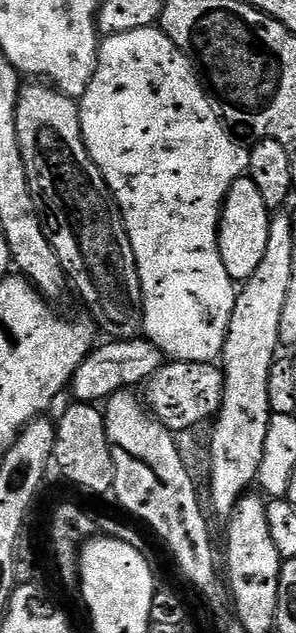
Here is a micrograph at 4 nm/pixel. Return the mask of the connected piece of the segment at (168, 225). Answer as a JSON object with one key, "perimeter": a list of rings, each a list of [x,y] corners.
{"perimeter":[[[158,26],[146,27],[145,29],[133,29],[133,33],[117,33],[116,35],[108,35],[99,44],[99,64],[97,65],[97,73],[93,73],[93,81],[89,81],[89,85],[85,89],[82,99],[78,100],[79,104],[79,120],[81,121],[81,133],[83,140],[87,146],[87,152],[91,154],[91,160],[97,165],[97,169],[102,173],[103,179],[107,182],[107,188],[111,191],[111,196],[115,198],[115,206],[121,209],[123,216],[123,224],[127,230],[129,241],[133,245],[133,257],[137,261],[137,269],[141,277],[141,289],[143,290],[143,330],[142,334],[150,339],[153,345],[157,345],[157,349],[163,352],[168,360],[178,361],[180,363],[215,363],[223,354],[223,346],[225,345],[225,336],[229,329],[229,317],[233,317],[233,307],[235,305],[235,297],[237,294],[236,280],[229,277],[229,273],[225,273],[225,261],[221,261],[221,253],[219,252],[219,218],[223,216],[223,202],[229,193],[229,189],[235,181],[244,178],[245,169],[249,165],[250,150],[245,146],[242,147],[240,140],[225,126],[220,114],[215,109],[212,96],[208,95],[199,77],[196,64],[193,62],[190,54],[186,51],[179,50],[177,45],[173,45],[173,41]]]}

